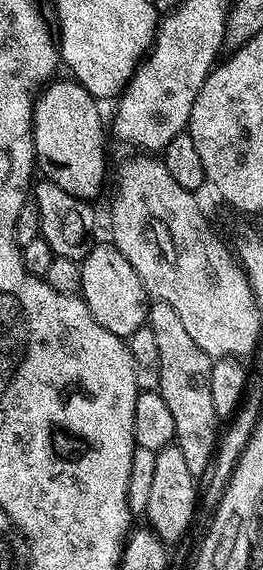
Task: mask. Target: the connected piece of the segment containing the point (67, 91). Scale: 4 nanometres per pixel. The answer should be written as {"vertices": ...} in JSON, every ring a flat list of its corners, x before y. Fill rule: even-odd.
{"vertices":[[54,78,49,81,37,93,37,97,34,102,34,112,33,112,33,134,34,134,34,158,36,161,37,171,41,173,45,179,56,182,56,186,60,186,60,190,68,190,68,194,72,194,76,198,90,202,95,198,93,196,98,196,102,192,102,183,106,180,106,136,108,140,108,132,102,129,102,112,100,109,99,101,94,99,92,94,88,94,88,90,84,90,84,86,80,86,77,80,73,78,65,78,66,80,58,80,59,78]]}

